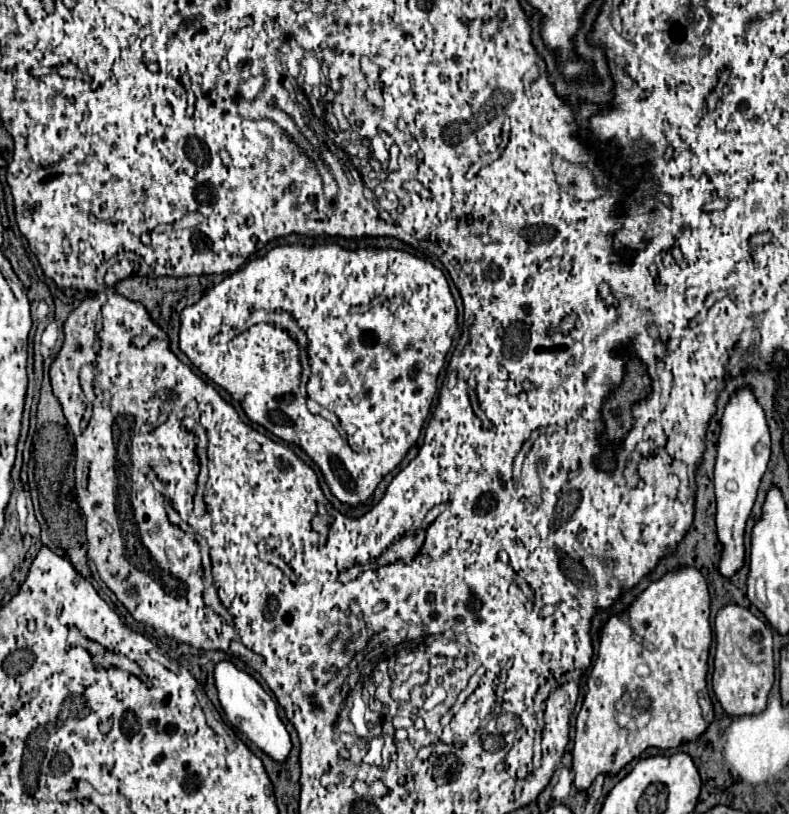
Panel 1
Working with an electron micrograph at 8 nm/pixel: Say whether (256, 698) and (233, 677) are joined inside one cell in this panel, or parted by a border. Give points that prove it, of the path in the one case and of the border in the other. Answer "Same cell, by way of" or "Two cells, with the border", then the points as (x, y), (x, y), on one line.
Same cell, by way of (247, 689)

